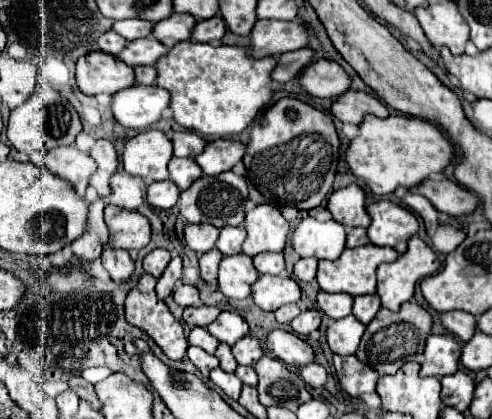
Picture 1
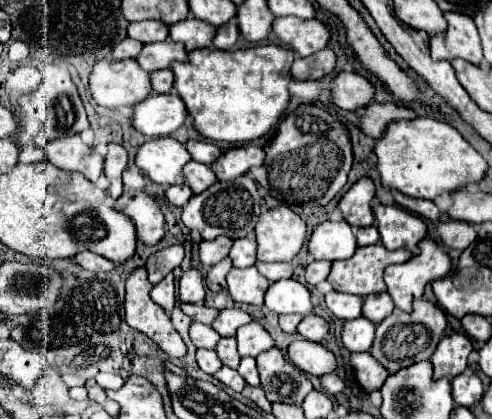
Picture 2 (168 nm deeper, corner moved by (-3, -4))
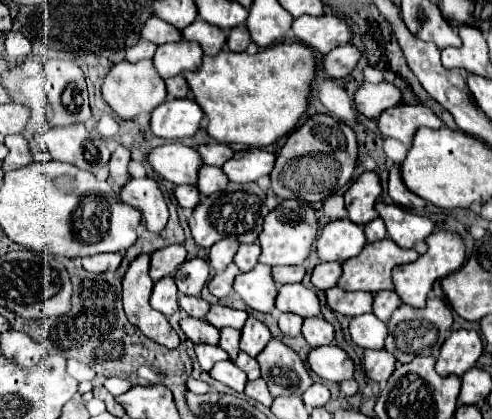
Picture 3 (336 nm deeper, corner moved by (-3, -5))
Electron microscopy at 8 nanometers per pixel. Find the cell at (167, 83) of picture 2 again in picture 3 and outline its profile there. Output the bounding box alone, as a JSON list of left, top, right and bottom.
[165,75,189,97]

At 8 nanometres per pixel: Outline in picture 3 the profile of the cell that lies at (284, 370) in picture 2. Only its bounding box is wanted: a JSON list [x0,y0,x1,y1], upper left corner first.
[257,339,313,397]

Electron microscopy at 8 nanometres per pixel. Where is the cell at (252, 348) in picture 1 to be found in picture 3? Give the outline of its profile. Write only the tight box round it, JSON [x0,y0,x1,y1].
[241,315,271,357]

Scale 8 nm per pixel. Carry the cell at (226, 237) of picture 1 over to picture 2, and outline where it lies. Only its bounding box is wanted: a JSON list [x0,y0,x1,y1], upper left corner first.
[229,238,257,268]

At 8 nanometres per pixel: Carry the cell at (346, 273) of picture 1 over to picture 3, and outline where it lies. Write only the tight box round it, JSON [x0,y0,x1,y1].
[337,237,417,293]

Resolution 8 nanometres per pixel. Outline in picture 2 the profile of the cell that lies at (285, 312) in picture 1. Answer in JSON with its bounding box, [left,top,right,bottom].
[279,314,303,334]

